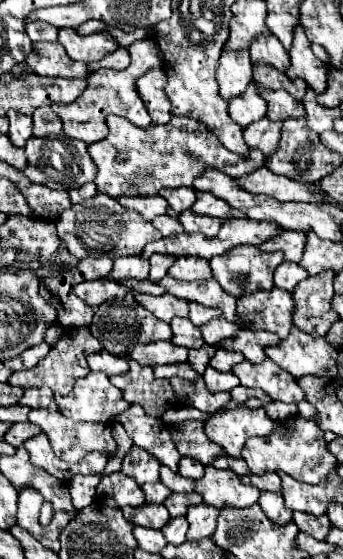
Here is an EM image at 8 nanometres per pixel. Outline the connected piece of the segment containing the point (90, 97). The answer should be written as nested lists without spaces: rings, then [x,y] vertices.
[[[149,40],[149,42],[133,42],[129,46],[129,52],[131,52],[131,64],[125,70],[117,72],[117,70],[103,70],[101,68],[101,70],[89,74],[89,86],[73,104],[53,106],[53,110],[57,110],[57,114],[61,116],[63,132],[69,138],[79,138],[87,144],[103,140],[105,132],[107,132],[107,116],[109,114],[123,116],[139,128],[145,128],[151,124],[151,118],[149,118],[141,98],[137,96],[137,90],[133,90],[133,82],[141,74],[145,74],[145,70],[149,70],[149,66],[161,66],[161,50],[157,50],[157,42]]]

